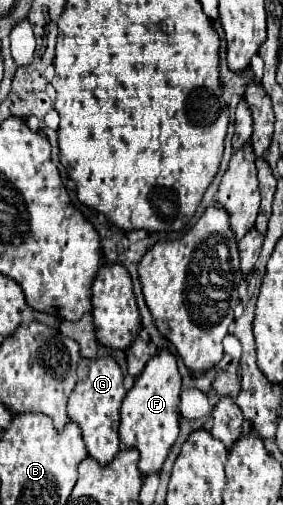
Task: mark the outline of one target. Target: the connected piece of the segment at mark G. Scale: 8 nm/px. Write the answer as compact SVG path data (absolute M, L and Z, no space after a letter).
M109 354L91 360L83 358L81 366L77 366L77 384L67 400L67 414L81 426L89 456L101 464L111 462L119 452L119 408L125 392L121 366Z

